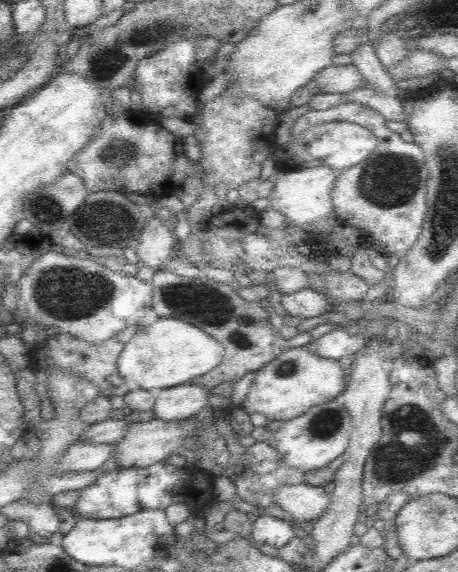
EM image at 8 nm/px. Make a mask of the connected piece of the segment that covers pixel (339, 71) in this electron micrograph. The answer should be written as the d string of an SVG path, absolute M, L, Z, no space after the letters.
M330 65L314 76L318 93L346 94L366 85L365 78L356 69L356 65Z

